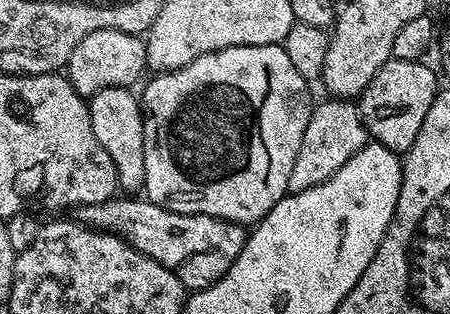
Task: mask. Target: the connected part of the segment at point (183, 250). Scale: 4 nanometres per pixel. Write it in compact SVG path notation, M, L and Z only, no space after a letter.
M116 197L77 211L78 222L97 231L110 231L133 249L153 257L183 282L188 292L200 291L216 283L237 261L249 231L242 223L208 215L190 215L165 209L146 197Z

